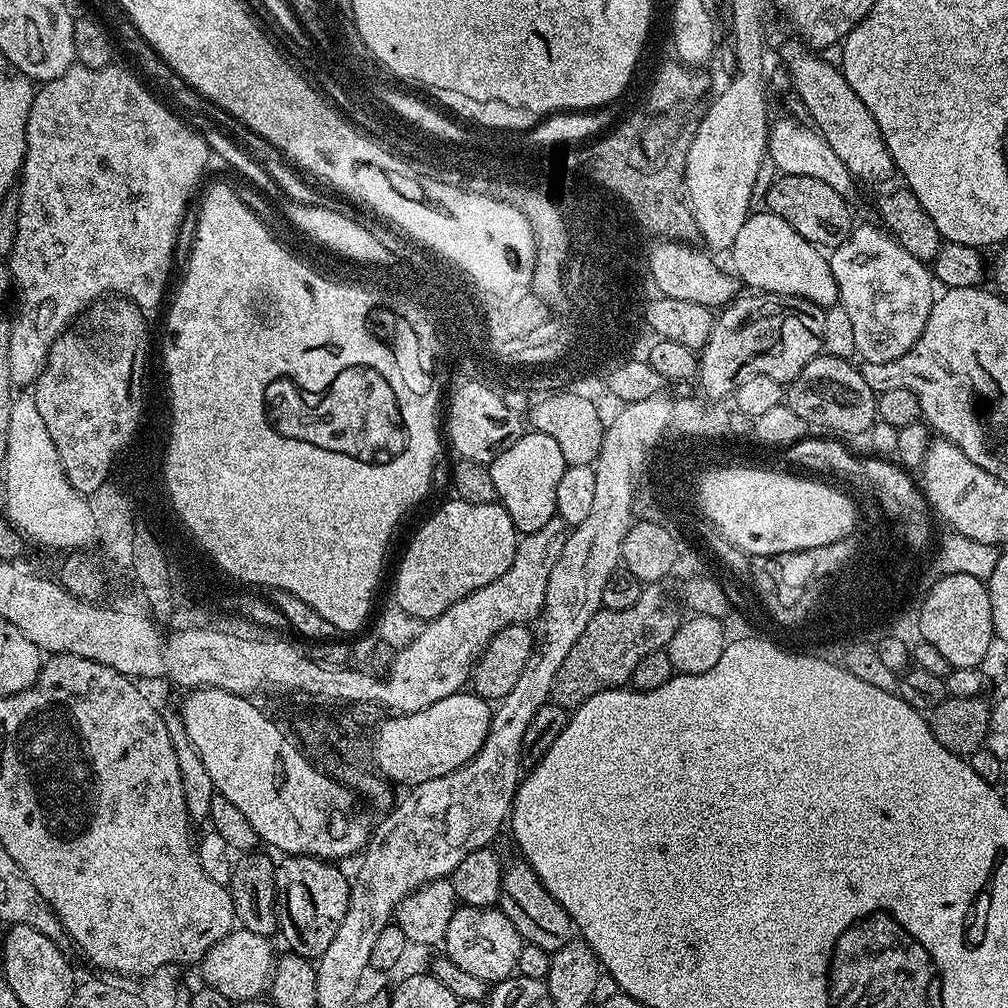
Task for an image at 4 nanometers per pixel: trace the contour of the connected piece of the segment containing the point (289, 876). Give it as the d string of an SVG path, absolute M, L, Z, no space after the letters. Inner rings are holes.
M285 855L276 865L276 891L282 897L282 904L288 907L288 925L283 925L282 936L288 939L293 953L298 956L319 958L338 933L342 920L346 917L350 880L339 872L335 863L315 856Z

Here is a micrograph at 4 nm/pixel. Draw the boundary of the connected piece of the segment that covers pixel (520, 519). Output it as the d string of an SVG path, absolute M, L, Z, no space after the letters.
M535 430L525 431L490 465L490 478L494 478L496 499L510 514L517 533L527 534L542 530L546 522L556 516L558 482L562 482L565 470L562 450L558 442Z

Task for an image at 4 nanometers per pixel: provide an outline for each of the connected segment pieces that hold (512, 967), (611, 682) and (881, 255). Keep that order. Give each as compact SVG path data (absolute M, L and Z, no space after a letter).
M460 906L450 918L450 926L444 935L442 948L452 959L454 966L462 966L466 974L474 974L474 978L495 982L507 980L516 972L518 954L524 943L513 922L499 907Z
M663 583L644 584L640 600L630 610L610 610L601 607L590 618L590 626L582 630L582 638L574 642L574 650L566 654L566 662L556 675L552 687L552 700L563 708L575 710L594 694L627 685L634 674L634 666L646 658L646 654L667 649L674 630L678 630L682 613L668 604L668 592Z
M872 224L853 227L844 243L831 249L830 263L839 303L846 314L850 314L850 323L854 326L854 346L859 359L869 364L886 364L908 353L921 337L936 297L936 289L931 269L914 258L883 227L877 227Z

